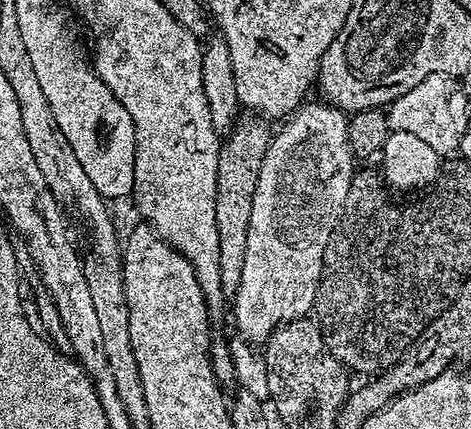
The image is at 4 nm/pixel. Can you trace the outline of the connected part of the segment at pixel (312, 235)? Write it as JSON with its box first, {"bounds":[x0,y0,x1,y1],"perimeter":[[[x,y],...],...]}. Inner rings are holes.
{"bounds":[232,101,356,344],"perimeter":[[[307,101],[299,106],[285,123],[286,130],[279,134],[277,131],[271,137],[256,192],[252,196],[252,216],[248,220],[240,286],[232,296],[234,326],[238,329],[237,333],[251,344],[265,343],[278,326],[305,318],[313,311],[316,288],[322,275],[322,257],[328,240],[342,219],[342,209],[348,201],[348,188],[354,179],[356,159],[350,150],[347,115],[325,101],[317,101]]]}

